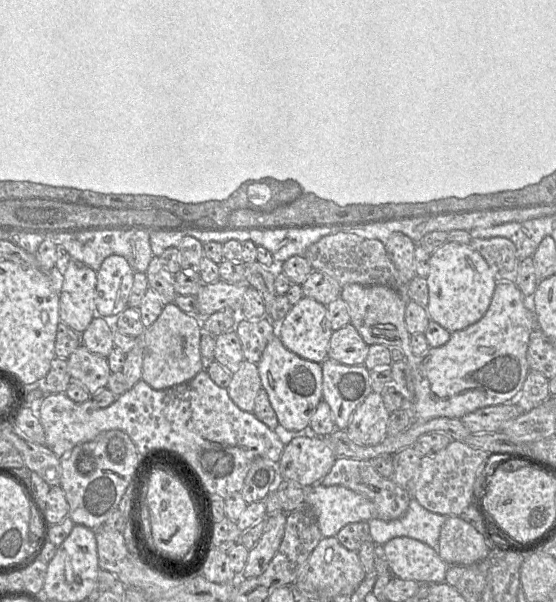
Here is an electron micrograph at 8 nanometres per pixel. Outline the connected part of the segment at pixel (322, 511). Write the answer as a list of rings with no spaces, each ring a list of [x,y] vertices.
[[[318,483],[305,489],[305,505],[311,508],[323,537],[336,536],[350,523],[376,518],[371,501],[342,486]]]

